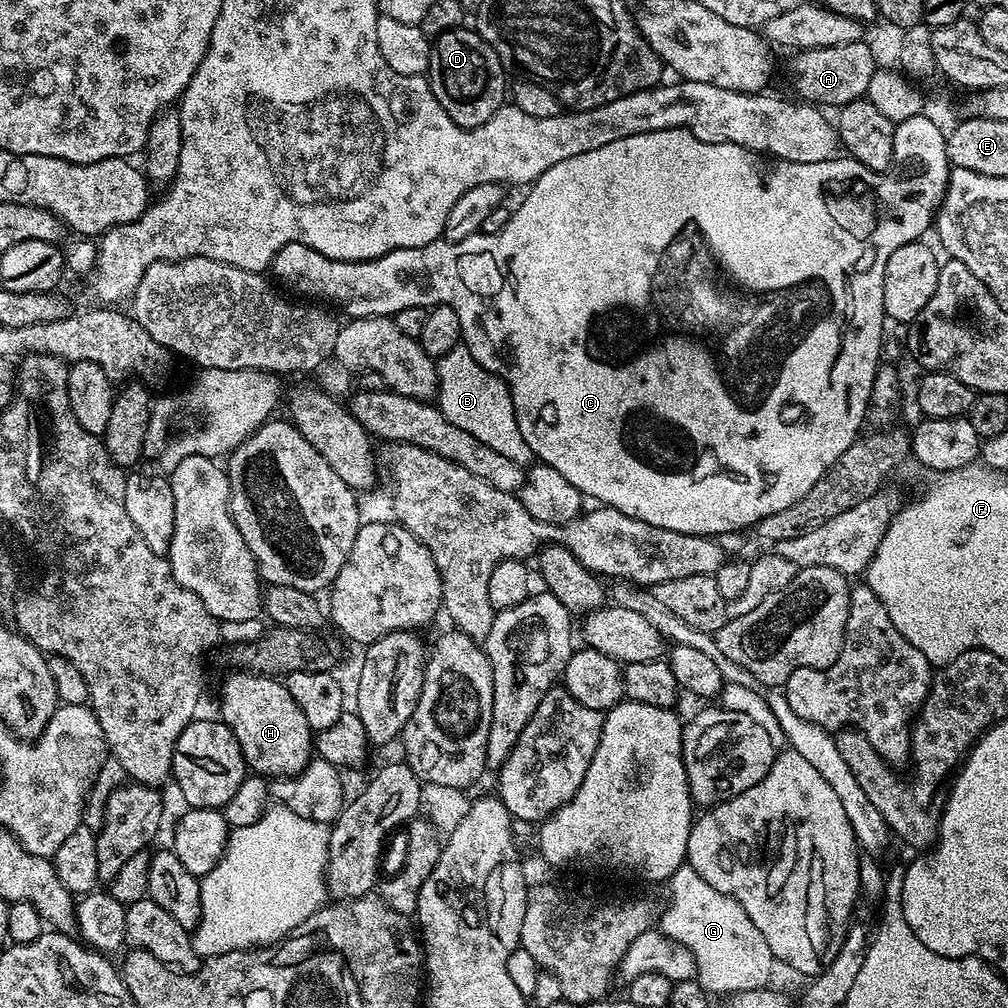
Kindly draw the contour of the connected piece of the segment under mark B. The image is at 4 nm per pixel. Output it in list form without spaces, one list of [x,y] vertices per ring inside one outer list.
[[[461,346],[439,357],[436,383],[440,412],[447,420],[454,422],[454,426],[466,430],[466,434],[474,434],[478,442],[490,446],[490,450],[498,450],[498,454],[510,458],[510,462],[518,462],[521,466],[533,463],[532,450],[526,438],[522,438],[522,430],[518,430],[512,391],[499,376],[476,361],[475,352]]]

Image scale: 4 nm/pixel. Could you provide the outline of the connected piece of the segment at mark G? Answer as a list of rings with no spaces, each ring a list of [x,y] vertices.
[[[682,867],[673,874],[668,888],[668,905],[664,913],[659,913],[658,928],[670,939],[675,940],[693,955],[697,964],[695,979],[708,994],[724,992],[728,984],[735,986],[764,986],[772,976],[774,957],[770,946],[766,946],[766,938],[762,938],[762,930],[750,922],[750,914],[742,910],[742,906],[732,896],[722,894],[690,867]]]

